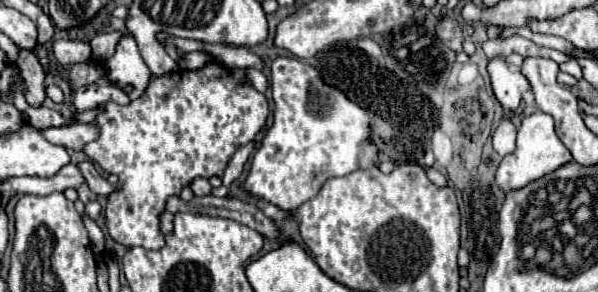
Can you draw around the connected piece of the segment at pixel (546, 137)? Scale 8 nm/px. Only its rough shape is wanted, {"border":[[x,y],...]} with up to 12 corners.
{"border":[[522,119],[516,149],[502,159],[504,193],[556,171],[572,155],[554,119]]}

